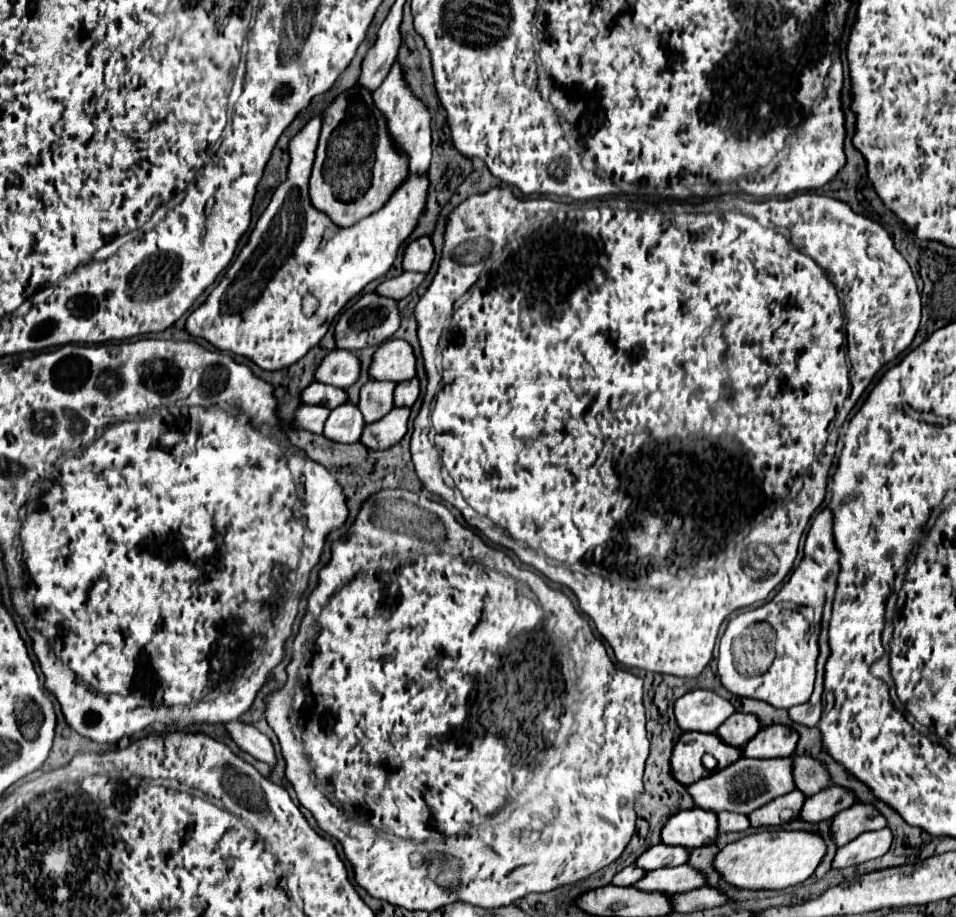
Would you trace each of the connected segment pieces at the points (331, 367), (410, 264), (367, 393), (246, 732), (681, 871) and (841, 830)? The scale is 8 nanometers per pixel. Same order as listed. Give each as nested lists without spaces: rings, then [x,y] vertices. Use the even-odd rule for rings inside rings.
[[[334,349],[328,353],[316,369],[314,381],[324,385],[334,385],[340,389],[348,389],[360,375],[360,361],[352,351]]]
[[[420,237],[414,239],[406,245],[404,249],[404,259],[402,259],[402,269],[404,271],[418,271],[418,273],[428,273],[434,261],[434,247],[430,237]]]
[[[368,381],[366,385],[362,385],[358,407],[362,409],[366,423],[378,421],[394,407],[392,405],[394,387],[396,387],[396,383],[388,383],[388,381]]]
[[[230,721],[230,723],[226,723],[226,731],[230,733],[234,743],[242,751],[246,751],[252,757],[268,763],[270,767],[276,763],[274,747],[272,747],[270,739],[264,733],[260,733],[256,727],[252,727],[248,723],[242,723],[242,721]]]
[[[678,865],[678,867],[662,867],[656,871],[648,871],[632,887],[646,893],[662,893],[670,897],[674,893],[684,893],[700,885],[704,885],[704,877],[696,869],[688,865]]]
[[[852,805],[840,811],[830,821],[830,831],[836,847],[842,847],[866,831],[878,831],[886,827],[886,819],[876,813],[870,805]]]

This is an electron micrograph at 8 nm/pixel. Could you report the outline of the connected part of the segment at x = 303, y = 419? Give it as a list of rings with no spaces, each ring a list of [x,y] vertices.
[[[300,405],[300,409],[296,409],[294,415],[294,427],[302,429],[302,431],[310,431],[310,433],[322,433],[324,429],[324,421],[328,417],[328,409],[318,407],[318,405]]]

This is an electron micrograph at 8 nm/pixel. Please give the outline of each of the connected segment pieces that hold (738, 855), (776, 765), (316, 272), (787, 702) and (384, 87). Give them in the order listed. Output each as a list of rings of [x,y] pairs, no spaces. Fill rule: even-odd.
[[[762,831],[746,835],[740,841],[728,843],[720,849],[712,861],[716,873],[736,889],[786,889],[806,881],[822,857],[826,855],[826,845],[818,833],[806,831]]]
[[[740,757],[734,761],[730,767],[720,769],[710,773],[708,777],[702,777],[700,781],[692,783],[686,787],[690,793],[694,807],[704,809],[704,811],[734,811],[742,815],[750,815],[758,807],[766,805],[768,801],[782,797],[790,791],[794,791],[794,781],[792,781],[792,759],[748,759]]]
[[[314,117],[292,141],[290,141],[290,167],[288,167],[288,179],[274,191],[274,195],[272,195],[272,201],[270,201],[270,205],[266,207],[266,211],[260,215],[260,219],[258,219],[258,223],[256,223],[256,227],[254,227],[254,231],[250,233],[250,237],[248,237],[248,243],[240,249],[240,253],[238,253],[238,257],[236,257],[236,261],[226,269],[226,273],[224,273],[224,277],[220,279],[220,283],[212,289],[212,293],[208,295],[208,299],[198,307],[198,309],[194,309],[192,313],[190,313],[190,317],[188,317],[188,321],[186,321],[186,331],[192,335],[192,337],[202,337],[202,339],[206,339],[208,343],[212,343],[216,349],[220,349],[220,351],[232,351],[232,353],[236,353],[236,355],[242,355],[242,357],[246,357],[246,359],[250,359],[252,363],[256,363],[260,369],[264,369],[264,371],[278,371],[278,369],[286,369],[286,367],[290,367],[292,363],[296,363],[298,359],[302,359],[316,343],[320,343],[320,339],[326,335],[326,331],[328,331],[328,325],[332,323],[332,319],[340,313],[340,309],[354,297],[354,295],[358,295],[370,281],[374,281],[374,279],[378,279],[378,277],[382,277],[390,267],[392,267],[392,261],[396,259],[396,253],[398,253],[398,249],[400,249],[400,245],[404,243],[404,239],[412,233],[412,229],[416,227],[416,223],[418,223],[418,217],[420,217],[420,213],[424,211],[424,207],[426,207],[426,193],[428,193],[428,177],[424,175],[424,177],[420,177],[420,179],[416,179],[416,177],[408,177],[406,181],[404,181],[404,185],[400,185],[400,189],[396,189],[396,193],[388,199],[388,203],[380,209],[380,211],[376,211],[374,215],[368,215],[368,217],[364,217],[362,221],[358,221],[356,225],[352,225],[352,227],[348,227],[348,229],[340,229],[340,227],[336,227],[324,213],[320,213],[318,209],[314,209],[312,207],[312,203],[310,203],[310,197],[308,197],[308,177],[310,177],[310,171],[312,171],[312,163],[314,163],[314,151],[316,151],[316,145],[318,145],[318,137],[320,137],[320,125],[322,125],[322,121],[320,121],[320,117]],[[304,295],[314,295],[316,299],[318,299],[318,309],[312,313],[312,315],[306,315],[304,311],[302,311],[302,299],[304,299]]]
[[[802,559],[800,567],[790,575],[788,583],[778,591],[778,595],[752,611],[740,613],[734,619],[730,619],[722,639],[720,639],[720,657],[718,657],[718,675],[720,683],[738,697],[748,697],[748,699],[758,699],[766,701],[772,707],[778,709],[790,709],[794,705],[802,705],[808,701],[814,689],[814,677],[816,677],[816,657],[818,657],[818,633],[820,633],[820,615],[822,615],[822,605],[824,605],[824,575],[818,575],[818,567],[812,565],[812,561]],[[812,611],[812,623],[808,619],[808,613]],[[756,623],[768,623],[776,631],[776,659],[774,665],[762,675],[762,677],[742,677],[732,663],[730,655],[730,645],[732,639],[744,633],[748,625]]]
[[[394,63],[388,77],[384,79],[384,83],[380,85],[380,89],[376,89],[372,93],[374,97],[374,105],[380,109],[380,113],[386,119],[388,125],[388,133],[394,141],[394,147],[400,149],[400,153],[404,153],[408,157],[408,173],[410,175],[424,175],[428,171],[430,165],[430,115],[428,109],[424,107],[424,103],[420,103],[420,99],[416,99],[410,91],[410,87],[406,85],[400,65]]]

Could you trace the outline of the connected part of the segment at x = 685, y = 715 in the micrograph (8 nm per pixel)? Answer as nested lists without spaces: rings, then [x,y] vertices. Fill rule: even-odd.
[[[706,689],[688,691],[674,703],[674,717],[682,731],[716,733],[716,727],[732,713],[736,713],[736,709],[730,701]]]

